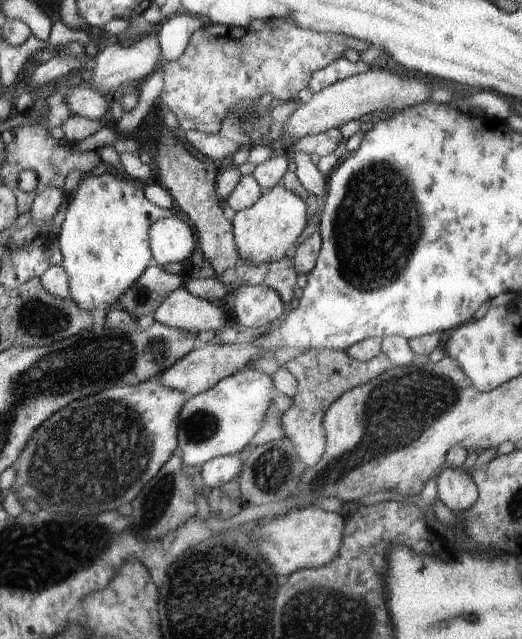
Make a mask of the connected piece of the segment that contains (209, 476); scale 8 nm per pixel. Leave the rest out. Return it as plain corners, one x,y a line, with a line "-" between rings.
222,455
205,462
199,469
205,486
215,489
236,479
241,473
242,462
237,455

